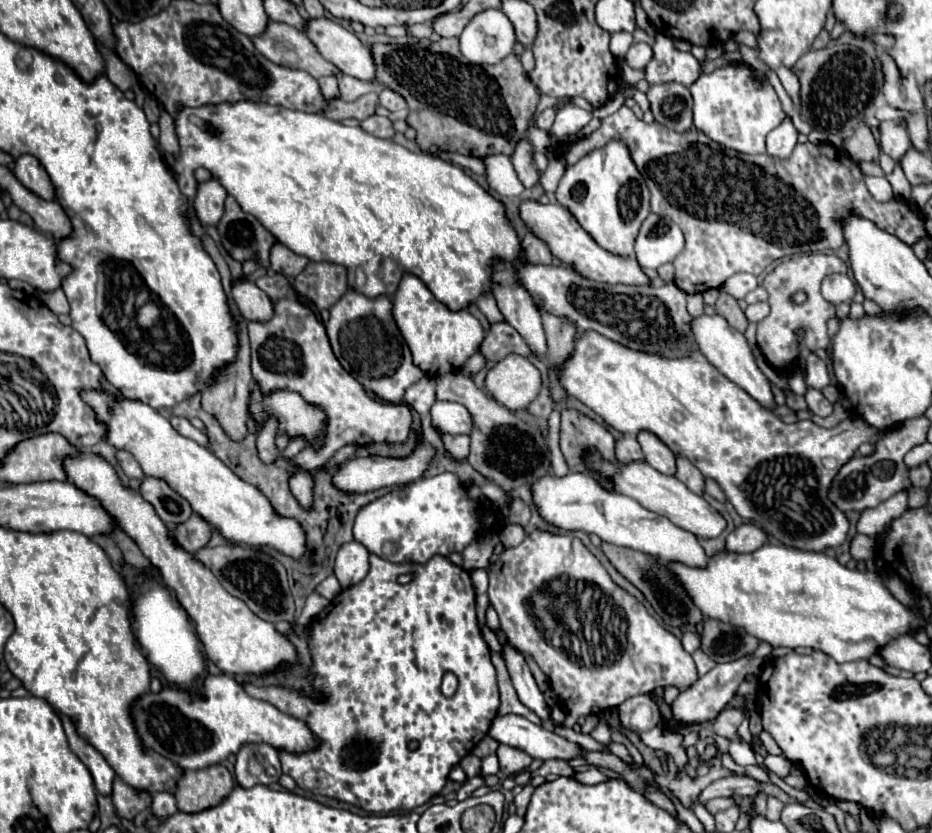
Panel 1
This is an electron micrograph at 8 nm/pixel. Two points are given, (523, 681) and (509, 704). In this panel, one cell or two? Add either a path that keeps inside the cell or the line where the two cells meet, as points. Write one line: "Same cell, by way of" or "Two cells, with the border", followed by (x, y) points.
Two cells, with the border (503, 656), (520, 702), (532, 710), (536, 716), (539, 716), (542, 721)

